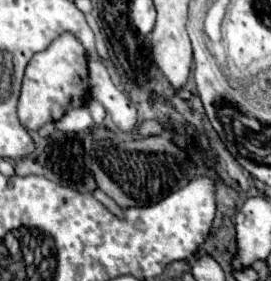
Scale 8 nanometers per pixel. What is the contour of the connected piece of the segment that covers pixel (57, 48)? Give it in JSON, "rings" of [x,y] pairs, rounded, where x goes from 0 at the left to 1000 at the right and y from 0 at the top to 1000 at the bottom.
{"rings":[[[232,117],[166,181],[129,189],[122,210],[107,217],[63,374],[70,423],[107,466],[137,466],[173,431],[218,431],[247,395],[299,381],[321,359],[328,359],[321,181],[262,117]]]}

